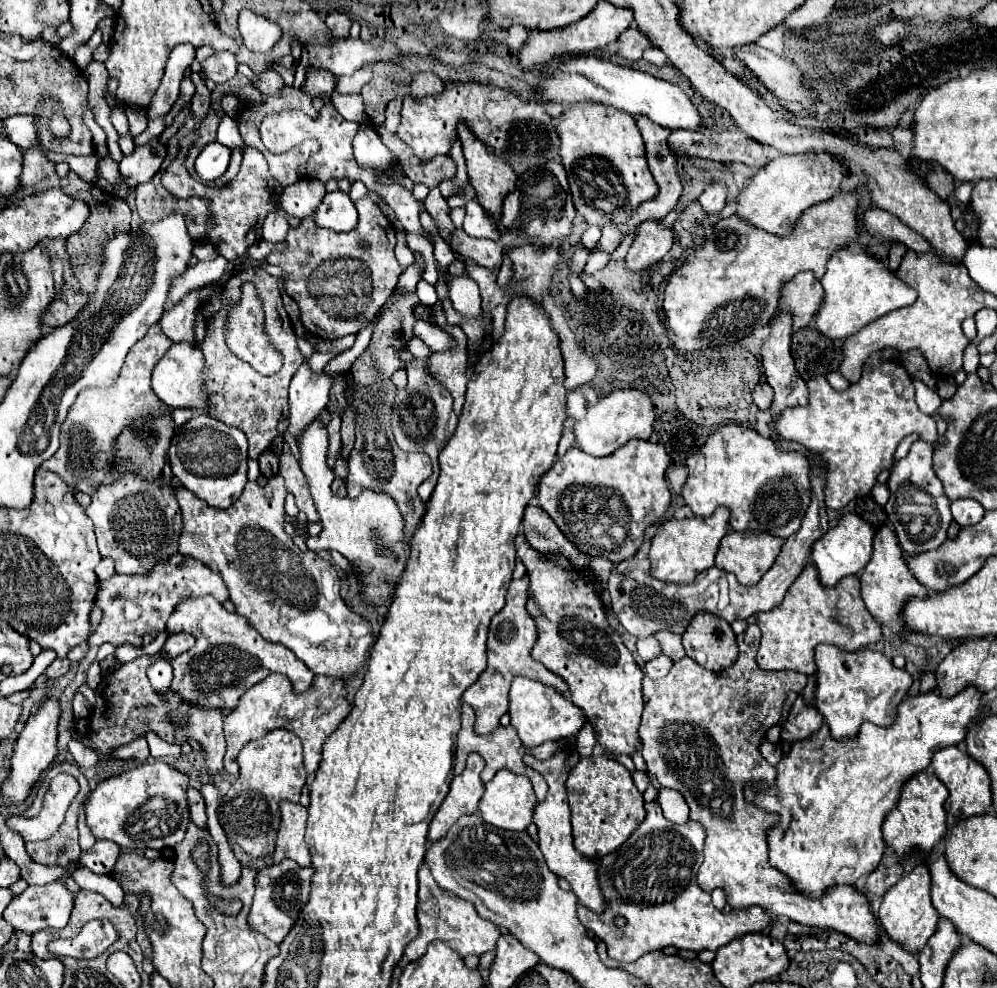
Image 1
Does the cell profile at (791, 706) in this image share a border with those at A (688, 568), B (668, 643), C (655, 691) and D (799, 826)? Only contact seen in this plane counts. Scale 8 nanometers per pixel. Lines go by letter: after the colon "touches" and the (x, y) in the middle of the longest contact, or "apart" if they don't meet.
A: apart
B: apart
C: touches (784, 700)
D: touches (808, 735)

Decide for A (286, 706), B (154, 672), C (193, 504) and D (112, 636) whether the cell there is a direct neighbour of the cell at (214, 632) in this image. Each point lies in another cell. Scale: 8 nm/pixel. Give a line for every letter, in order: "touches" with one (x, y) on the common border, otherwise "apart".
A: touches (265, 677)
B: touches (172, 672)
C: touches (276, 642)
D: touches (188, 599)

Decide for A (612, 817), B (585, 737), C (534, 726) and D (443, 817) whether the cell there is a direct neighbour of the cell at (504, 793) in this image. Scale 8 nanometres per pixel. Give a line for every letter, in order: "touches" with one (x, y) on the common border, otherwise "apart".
A: apart
B: apart
C: apart
D: touches (481, 797)

